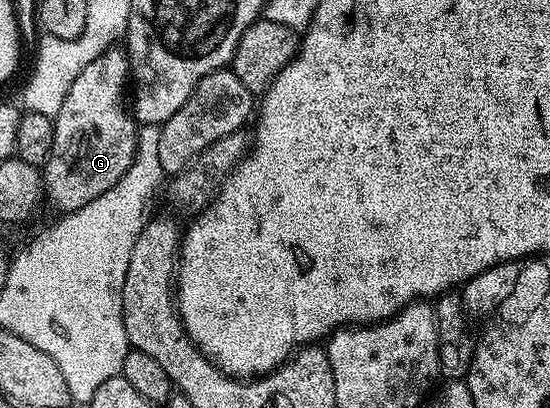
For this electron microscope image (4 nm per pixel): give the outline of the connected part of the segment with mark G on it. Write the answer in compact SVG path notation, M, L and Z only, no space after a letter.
M121 47L109 48L96 62L88 62L80 70L72 90L64 98L58 115L53 117L54 137L52 154L41 169L42 185L47 199L52 200L59 213L80 210L92 198L100 198L104 190L112 190L124 170L132 166L136 154L139 125L136 123L128 100L122 95L128 92L130 62Z

